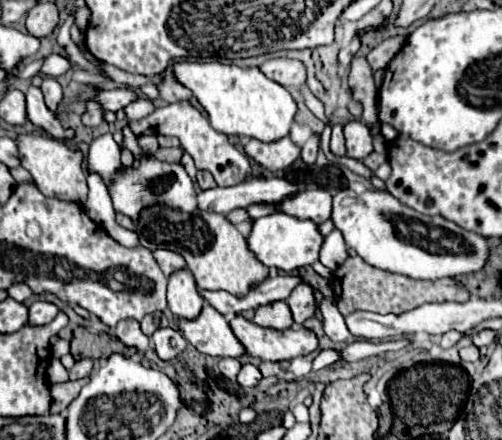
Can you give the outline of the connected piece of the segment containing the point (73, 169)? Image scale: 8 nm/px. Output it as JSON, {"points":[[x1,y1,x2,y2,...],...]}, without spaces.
{"points":[[19,135,17,137,17,149,21,153,21,167,25,167,31,177,35,179,39,191,45,197,55,197,63,201,75,201,83,205,87,201,87,179,81,165,81,153,71,151,65,143,47,137,47,135]]}

